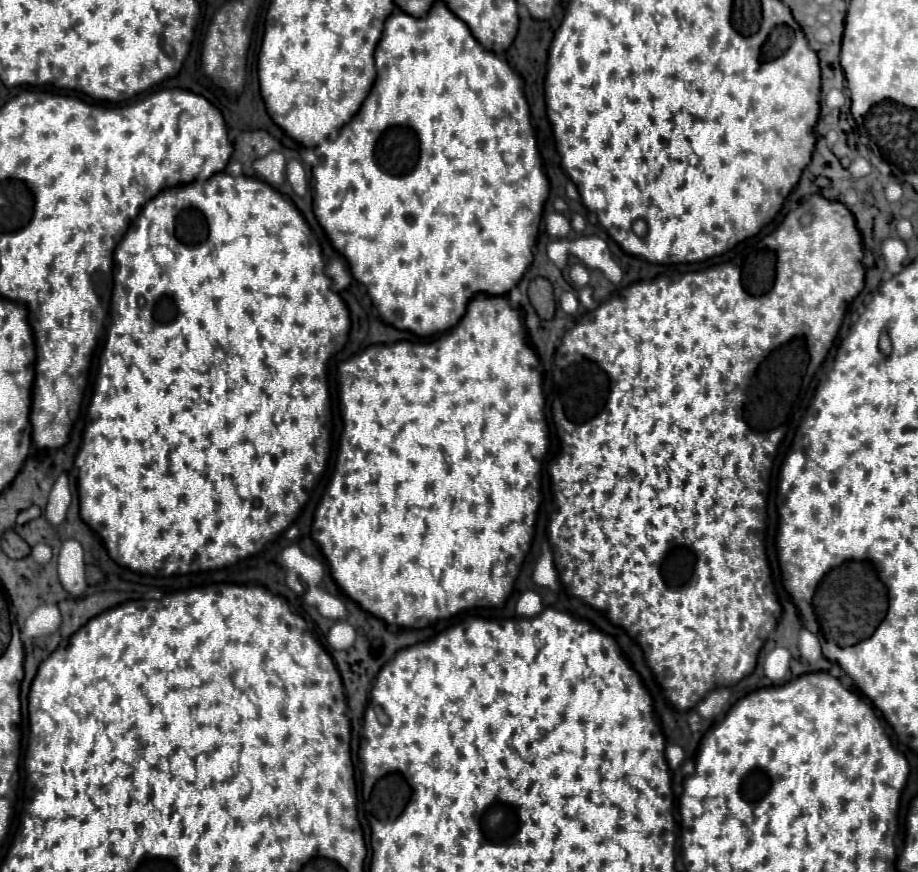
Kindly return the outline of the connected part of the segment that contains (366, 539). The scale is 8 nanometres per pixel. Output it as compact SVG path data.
M477 295L469 307L465 317L459 321L459 325L447 333L441 335L437 339L431 341L399 341L393 345L371 345L367 347L361 355L345 361L339 367L339 381L341 381L341 405L343 405L343 433L338 450L337 461L335 463L335 471L331 477L331 483L327 487L327 493L323 495L323 503L319 503L317 511L315 511L315 519L311 525L311 537L313 541L321 547L327 563L329 563L329 571L335 583L339 583L341 591L345 591L345 595L359 603L363 611L383 619L387 625L397 625L397 627L405 627L405 629L423 629L435 621L441 619L449 619L461 611L467 609L481 609L481 607L500 607L503 606L506 600L512 593L517 573L519 573L519 565L525 559L525 553L531 547L531 537L533 537L533 525L535 525L535 513L539 507L539 471L541 471L541 459L547 453L547 425L545 425L545 417L543 417L543 391L541 391L541 373L537 371L539 359L535 355L535 351L527 345L525 339L525 329L523 329L523 319L521 319L521 311L513 309L505 297L489 297L489 295Z

